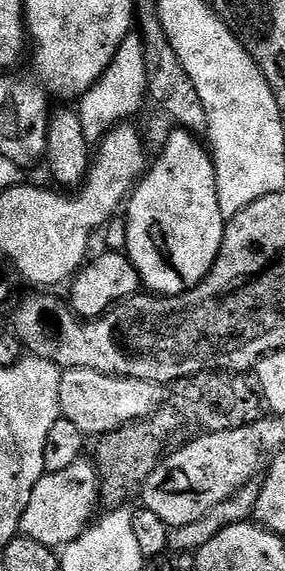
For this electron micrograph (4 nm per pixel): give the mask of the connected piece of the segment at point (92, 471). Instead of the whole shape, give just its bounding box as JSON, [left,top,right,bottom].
[21,460,100,548]

